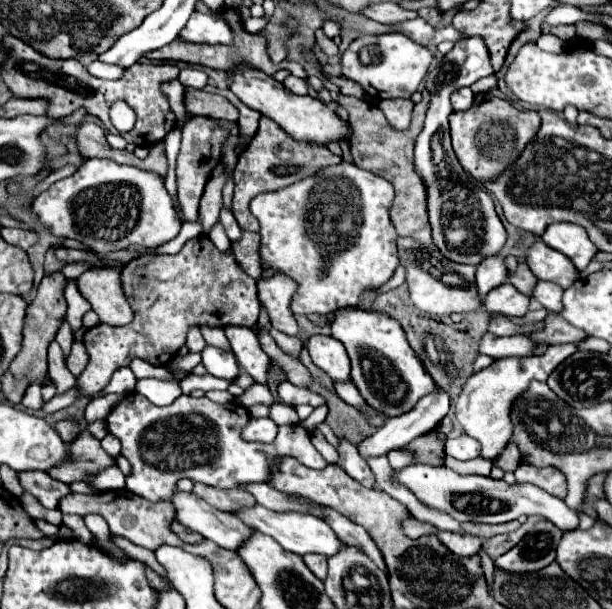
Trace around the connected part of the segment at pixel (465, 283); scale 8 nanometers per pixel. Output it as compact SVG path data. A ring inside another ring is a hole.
M397 237L397 251L399 251L399 265L405 267L407 271L407 289L409 289L409 297L413 307L417 307L423 313L433 313L433 315L451 315L451 313L469 313L475 311L481 301L477 295L477 285L473 283L475 279L475 267L473 265L459 265L449 261L447 257L439 255L439 249L431 243L431 245L421 245L411 237Z

